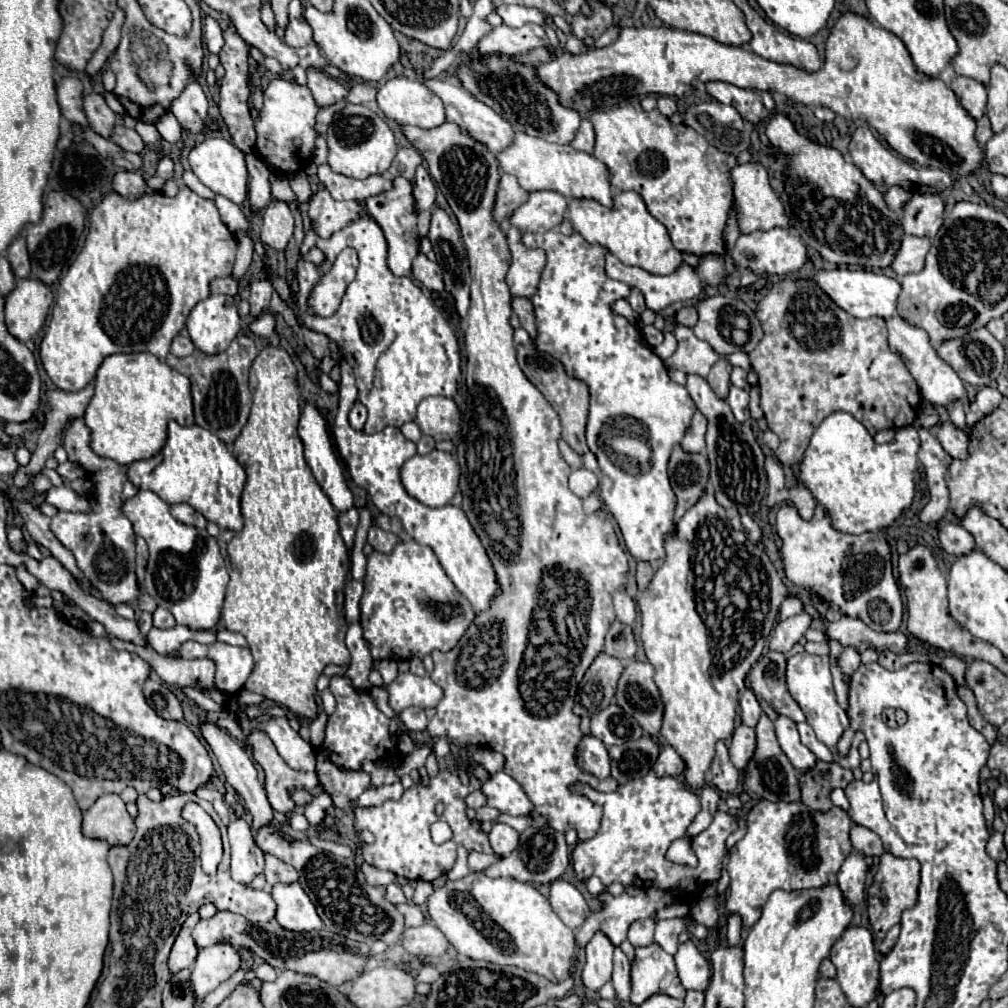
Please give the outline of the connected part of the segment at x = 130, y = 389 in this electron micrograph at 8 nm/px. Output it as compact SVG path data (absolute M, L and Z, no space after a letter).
M150 352L108 356L96 372L94 386L96 392L86 408L84 422L90 428L90 448L102 458L124 466L152 458L166 442L168 420L186 426L194 424L190 380L150 356Z

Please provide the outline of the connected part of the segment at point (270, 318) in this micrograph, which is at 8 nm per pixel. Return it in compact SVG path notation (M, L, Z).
M264 314L260 316L258 320L252 322L252 332L256 332L260 337L269 337L270 334L274 334L274 326L276 326L276 320L274 320L274 314Z

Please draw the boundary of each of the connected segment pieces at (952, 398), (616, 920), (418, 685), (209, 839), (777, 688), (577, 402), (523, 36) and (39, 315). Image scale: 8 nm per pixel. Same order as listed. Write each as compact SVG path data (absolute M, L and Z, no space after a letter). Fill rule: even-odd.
M894 316L890 320L886 320L888 326L888 344L890 350L898 352L906 364L906 368L910 370L910 374L914 376L918 390L922 394L922 398L926 398L930 404L934 406L950 406L958 400L966 400L966 388L964 382L960 380L960 376L936 354L936 350L932 348L926 332L922 332L922 328L914 328L910 324L906 324L906 320L902 320L900 316Z
M596 876L586 882L586 888L588 888L588 892L600 902L600 908L594 910L592 916L590 916L590 918L582 924L582 928L576 932L576 946L578 946L578 948L584 948L584 946L592 940L592 936L594 936L596 932L602 932L604 936L610 938L610 942L612 942L614 946L620 946L620 944L626 940L626 932L628 932L628 928L630 928L630 924L632 924L634 920L652 916L656 910L662 910L662 908L670 906L670 904L676 900L676 896L678 896L678 890L666 890L666 892L664 892L664 890L660 890L660 888L646 888L646 890L642 890L638 896L628 896L626 892L620 894L620 896L612 896L612 894L606 890L606 886L600 882L600 878L596 878Z
M400 672L394 682L386 686L388 690L388 706L400 714L400 710L418 706L418 708L434 708L438 700L442 700L442 688L438 688L430 676L414 676L410 672Z
M188 802L182 808L182 818L190 822L196 828L196 834L200 838L200 862L202 870L210 876L216 874L216 866L222 858L222 840L220 840L220 830L214 824L214 820L194 802ZM186 816L186 818L184 818Z
M768 652L760 656L760 660L748 672L750 688L756 692L758 698L766 700L780 716L786 716L792 722L804 722L804 712L786 688L786 662L788 660L782 652Z
M532 344L518 346L516 350L518 350L518 366L526 374L526 378L544 394L544 398L550 402L550 406L560 414L562 440L568 442L568 446L578 454L588 452L586 438L584 438L584 426L588 420L588 386L586 386L586 382L568 376L564 370L564 364L560 360L552 358L550 354L538 352Z
M502 24L478 42L478 50L482 54L502 54L502 56L526 54L532 48L540 46L548 48L550 40L544 28L538 24L524 24L520 28L510 28Z
M16 280L16 288L6 296L6 328L20 340L28 342L46 322L52 292L38 280Z

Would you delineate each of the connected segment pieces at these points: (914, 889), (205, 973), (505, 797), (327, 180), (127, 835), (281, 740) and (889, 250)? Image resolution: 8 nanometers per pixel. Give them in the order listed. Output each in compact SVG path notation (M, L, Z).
M882 854L878 860L878 868L874 874L874 882L868 888L868 916L870 926L874 932L874 944L878 946L886 932L900 922L900 916L904 910L916 906L918 902L918 886L920 886L920 864L918 860L904 860L896 858L892 854Z
M216 944L210 948L202 948L190 974L196 1002L202 1002L206 994L216 990L220 982L228 980L238 968L240 954L232 944Z
M506 772L490 774L490 778L482 784L482 792L488 806L500 812L508 812L512 816L526 816L532 812L532 802L528 800L526 792Z
M328 164L318 166L318 178L320 182L330 190L334 200L354 200L362 204L366 198L382 194L392 188L392 178L384 174L374 174L364 180L348 178L344 174L336 174L330 170Z
M118 794L100 796L96 804L84 812L82 834L86 838L106 840L110 846L130 844L136 826L126 812L126 804Z
M270 718L270 720L258 722L254 728L266 732L266 736L274 742L278 754L284 758L284 762L290 768L314 772L316 752L312 750L310 742L302 740L300 734L290 728L288 718Z
M774 116L766 126L766 134L772 146L778 146L790 156L790 168L780 200L786 204L792 228L800 238L816 248L824 260L838 266L890 266L902 240L902 226L898 224L898 214L888 210L884 196L874 184L866 180L854 164L846 162L838 150L814 144L800 136L786 116Z

